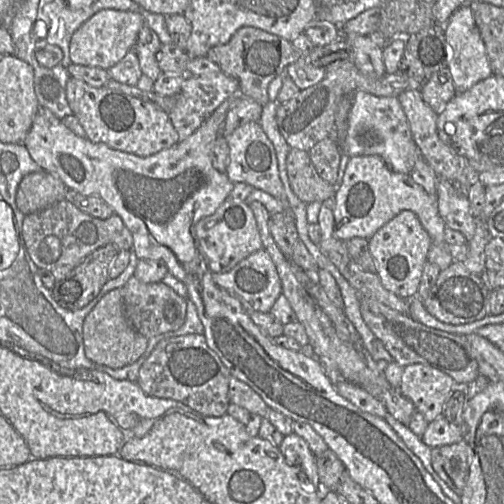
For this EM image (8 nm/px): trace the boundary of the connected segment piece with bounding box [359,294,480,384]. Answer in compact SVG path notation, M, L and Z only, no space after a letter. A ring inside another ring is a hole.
M360 296L360 311L363 320L374 335L383 343L391 359L400 366L424 364L453 378L458 384L469 384L479 374L478 362L465 335L448 333L428 327L377 300L374 296Z

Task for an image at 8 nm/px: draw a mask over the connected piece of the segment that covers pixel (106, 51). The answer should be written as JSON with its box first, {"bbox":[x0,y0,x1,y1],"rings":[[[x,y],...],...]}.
{"bbox":[69,9,144,70],"rings":[[[113,9],[98,11],[73,34],[69,45],[71,63],[108,70],[133,49],[143,25],[144,18],[137,12]]]}

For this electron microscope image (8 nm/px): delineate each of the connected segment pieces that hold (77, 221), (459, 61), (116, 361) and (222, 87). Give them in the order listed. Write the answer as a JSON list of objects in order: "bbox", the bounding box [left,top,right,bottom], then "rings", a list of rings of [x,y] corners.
[{"bbox":[20,200,133,272],"rings":[[[66,200],[25,216],[20,238],[30,261],[42,272],[51,272],[61,266],[75,268],[87,256],[107,245],[113,245],[119,251],[131,251],[133,248],[132,234],[119,216],[114,214],[101,220],[82,212]]]},{"bbox":[444,4,492,93],"rings":[[[463,4],[452,14],[444,25],[444,33],[450,49],[447,69],[450,71],[457,93],[470,89],[479,81],[492,75],[485,43],[469,6]]]},{"bbox":[82,288,148,369],"rings":[[[122,288],[108,292],[85,317],[82,327],[85,356],[94,364],[119,369],[135,362],[145,351],[148,339],[135,331],[123,312]]]},{"bbox":[168,72,239,142],"rings":[[[223,72],[186,76],[180,92],[175,97],[175,106],[168,113],[171,123],[178,133],[179,142],[193,135],[227,98],[238,94],[239,83],[237,79]]]}]

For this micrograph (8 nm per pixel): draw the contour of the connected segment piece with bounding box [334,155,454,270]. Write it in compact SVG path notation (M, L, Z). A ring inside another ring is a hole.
M378 155L351 157L343 181L335 192L334 200L334 234L338 239L342 241L353 237L369 239L398 213L411 210L417 215L432 240L427 261L436 264L441 270L454 261L448 250L450 244L445 241L444 232L447 226L439 214L437 195L427 193L412 179L410 173L393 171L382 157Z

